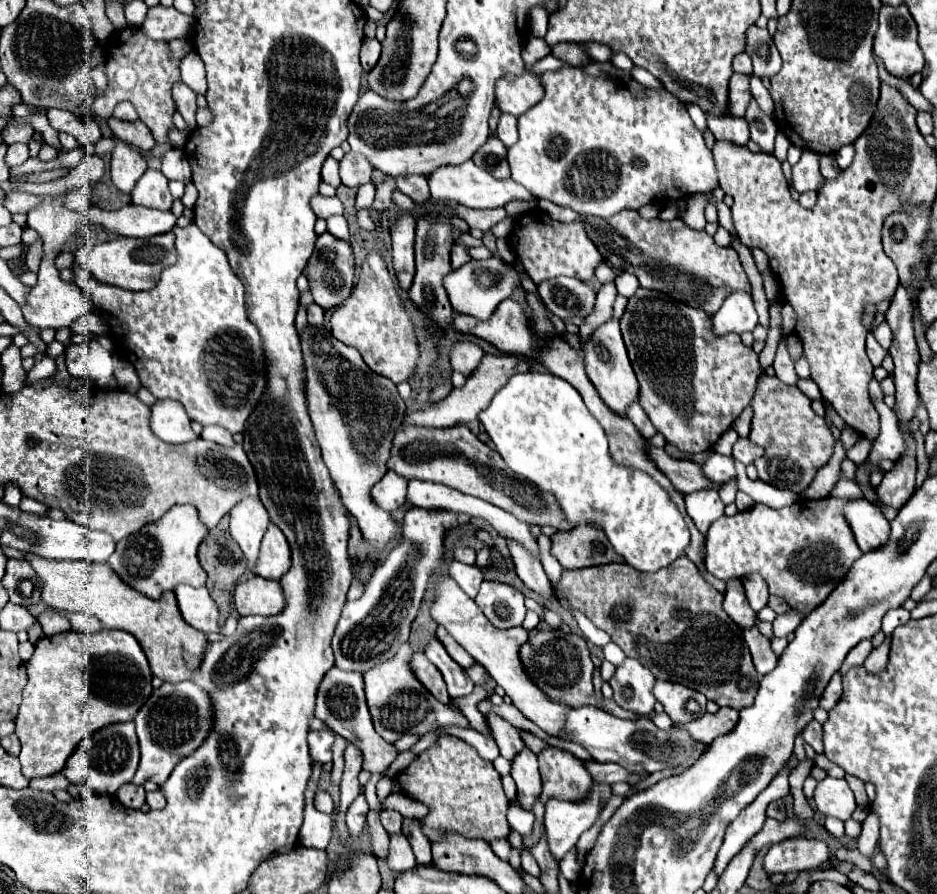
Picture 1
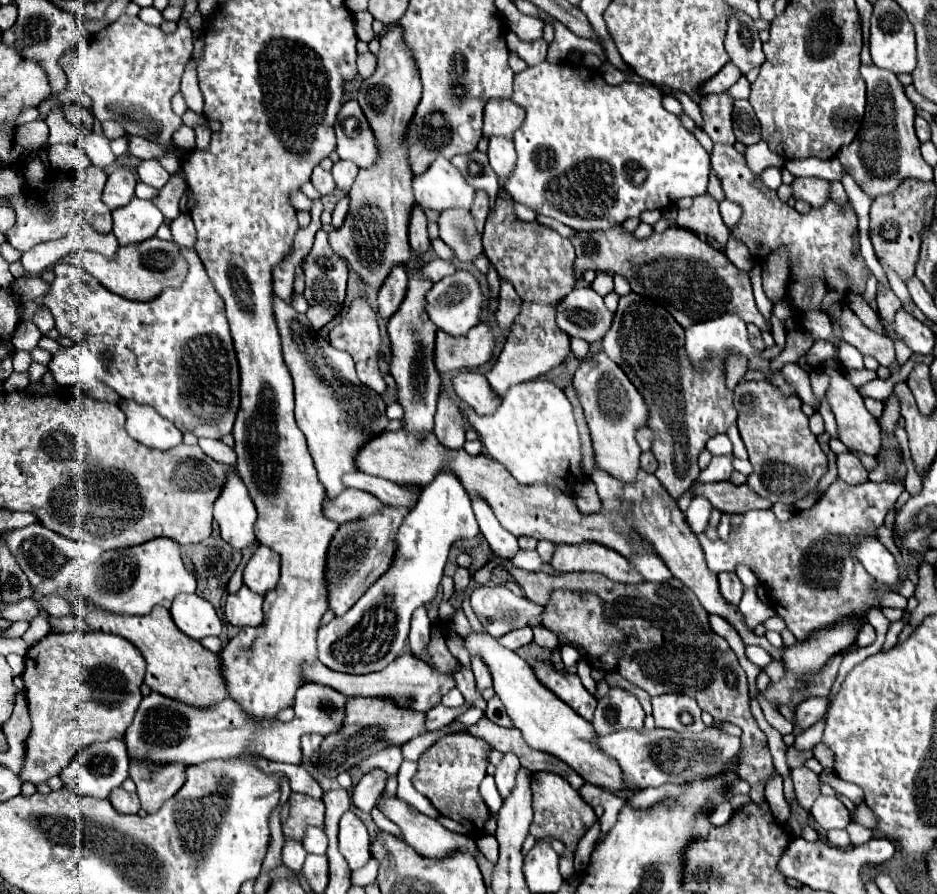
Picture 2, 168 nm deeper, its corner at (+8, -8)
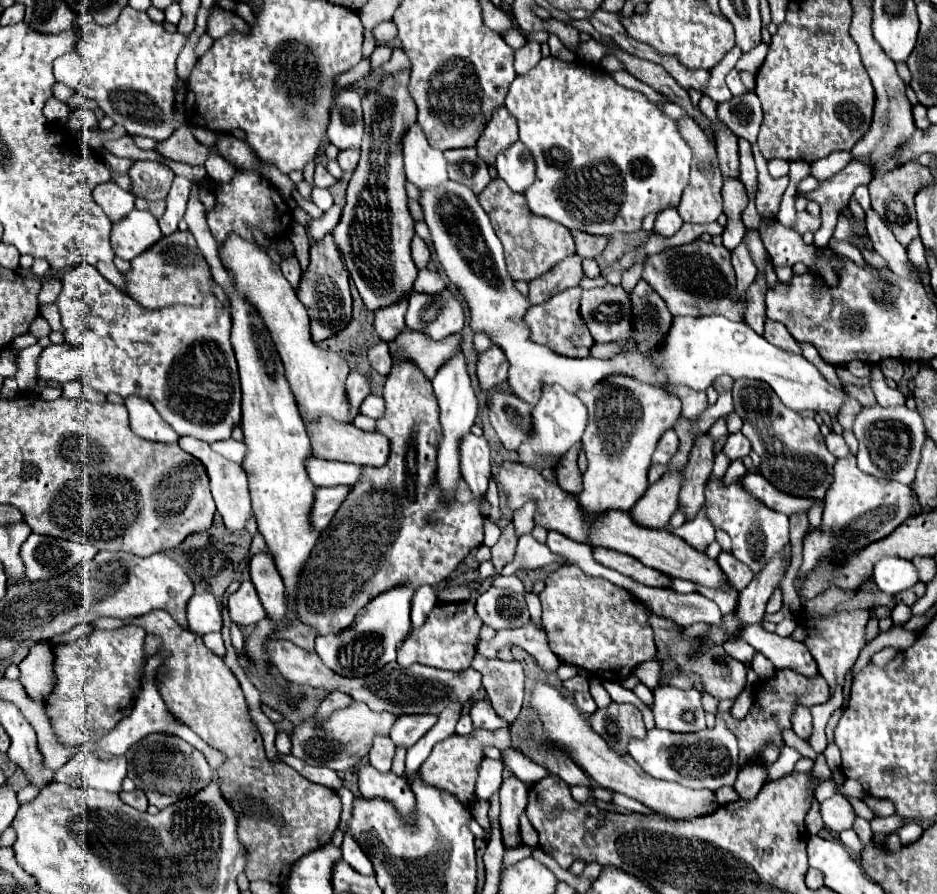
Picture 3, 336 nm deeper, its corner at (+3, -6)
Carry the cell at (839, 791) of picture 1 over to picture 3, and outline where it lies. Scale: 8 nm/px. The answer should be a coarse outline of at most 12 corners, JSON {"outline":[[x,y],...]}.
{"outline":[[840,792],[820,804],[824,824],[836,834],[852,828],[854,808]]}

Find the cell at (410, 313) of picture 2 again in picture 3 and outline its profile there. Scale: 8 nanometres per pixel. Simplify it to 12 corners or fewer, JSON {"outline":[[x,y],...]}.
{"outline":[[396,362],[362,478],[298,576],[318,636],[396,586],[438,586],[484,540],[438,486],[430,380]]}

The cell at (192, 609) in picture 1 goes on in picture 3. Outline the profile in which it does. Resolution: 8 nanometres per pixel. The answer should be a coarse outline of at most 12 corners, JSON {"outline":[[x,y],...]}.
{"outline":[[210,592],[188,602],[190,630],[220,632],[222,610]]}

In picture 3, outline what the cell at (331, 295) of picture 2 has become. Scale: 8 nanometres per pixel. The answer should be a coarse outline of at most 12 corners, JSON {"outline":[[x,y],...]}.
{"outline":[[332,234],[310,248],[296,296],[314,344],[352,318],[348,270]]}

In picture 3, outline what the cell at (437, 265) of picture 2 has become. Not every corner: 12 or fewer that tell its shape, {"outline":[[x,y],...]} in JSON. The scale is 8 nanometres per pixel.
{"outline":[[420,270],[414,290],[438,296],[444,280],[436,270]]}

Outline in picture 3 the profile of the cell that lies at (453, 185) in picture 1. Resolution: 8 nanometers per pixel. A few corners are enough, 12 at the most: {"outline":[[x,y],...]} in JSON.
{"outline":[[418,122],[402,136],[406,178],[420,190],[446,180],[446,158]]}

